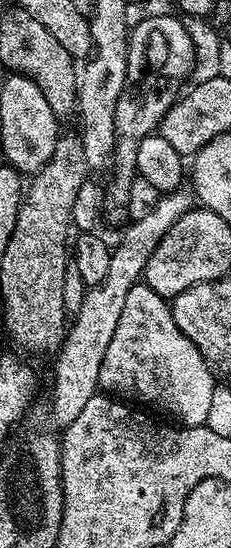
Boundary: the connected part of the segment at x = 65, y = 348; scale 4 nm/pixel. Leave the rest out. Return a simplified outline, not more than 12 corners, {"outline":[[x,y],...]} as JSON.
{"outline":[[158,195],[107,256],[53,364],[49,412],[64,430],[98,395],[127,290],[189,211]]}

